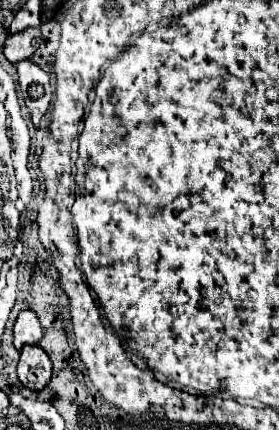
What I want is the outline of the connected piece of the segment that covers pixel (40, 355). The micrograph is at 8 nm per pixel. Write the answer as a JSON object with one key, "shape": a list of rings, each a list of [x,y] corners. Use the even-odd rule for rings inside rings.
{"shape":[[[25,344],[17,366],[19,382],[29,390],[43,390],[51,380],[51,360],[39,346]]]}

